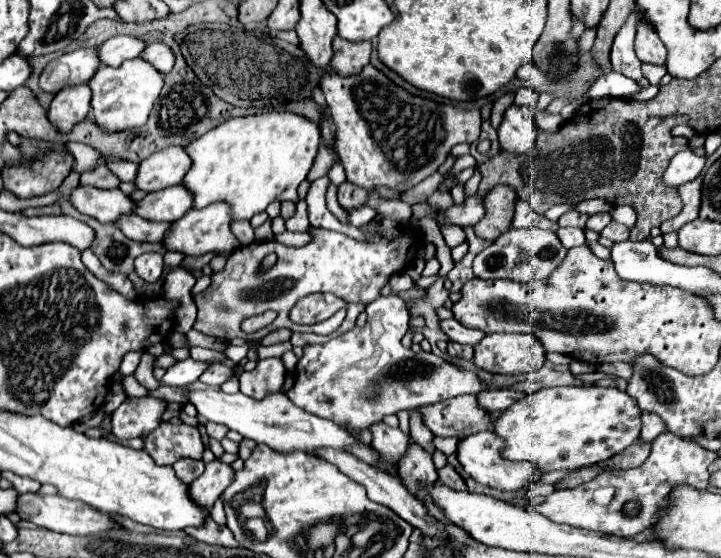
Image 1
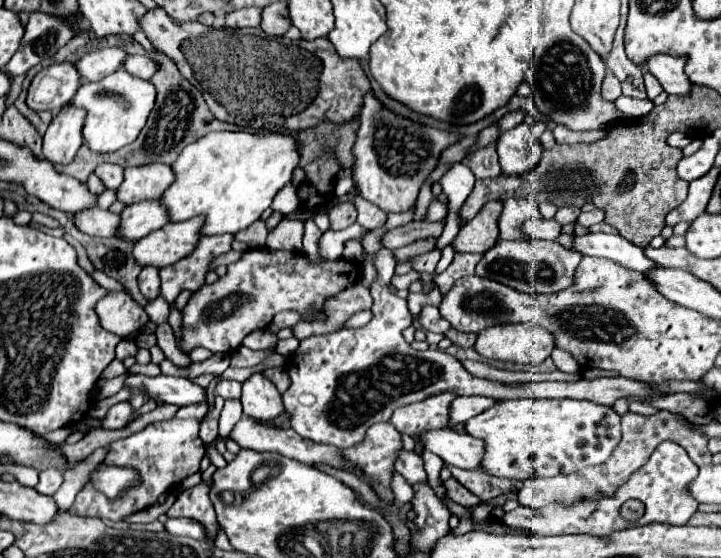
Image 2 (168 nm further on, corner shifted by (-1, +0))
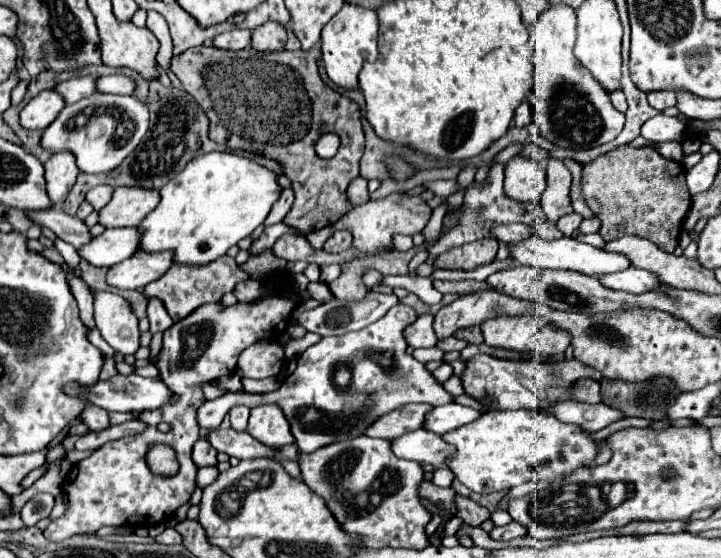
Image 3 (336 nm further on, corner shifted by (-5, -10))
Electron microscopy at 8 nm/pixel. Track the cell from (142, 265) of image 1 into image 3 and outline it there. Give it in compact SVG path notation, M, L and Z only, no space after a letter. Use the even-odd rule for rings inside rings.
M148 298L148 320L150 320L150 332L158 332L158 330L168 330L174 322L168 316L162 300L158 298Z

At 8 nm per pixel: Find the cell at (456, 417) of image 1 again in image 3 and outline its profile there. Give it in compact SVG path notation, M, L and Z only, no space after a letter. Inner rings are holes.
M402 406L402 410L394 410L394 414L386 414L366 430L366 436L396 440L398 436L424 428L424 416L432 410L432 406Z

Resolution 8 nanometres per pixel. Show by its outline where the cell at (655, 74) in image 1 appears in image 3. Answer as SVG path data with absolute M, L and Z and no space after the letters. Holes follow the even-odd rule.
M658 90L658 92L650 92L648 94L648 102L652 108L656 108L658 112L662 112L668 106L676 104L676 96L670 90Z

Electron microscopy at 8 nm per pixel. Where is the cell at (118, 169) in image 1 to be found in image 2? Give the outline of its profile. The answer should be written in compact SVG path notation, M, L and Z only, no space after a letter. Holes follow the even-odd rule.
M100 164L94 174L102 180L106 190L116 190L124 180L124 168L116 164Z

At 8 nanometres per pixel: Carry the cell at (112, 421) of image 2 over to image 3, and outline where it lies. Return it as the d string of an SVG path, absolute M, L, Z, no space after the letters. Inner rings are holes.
M86 406L86 410L80 414L84 424L88 424L88 428L92 428L94 432L100 432L100 430L106 430L110 428L110 416L106 410L102 408L96 408L96 406Z

